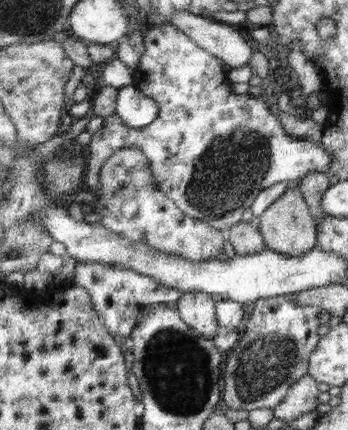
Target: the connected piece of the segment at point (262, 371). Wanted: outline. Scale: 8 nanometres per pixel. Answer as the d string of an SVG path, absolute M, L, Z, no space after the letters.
M288 296L255 301L249 307L251 314L246 319L246 328L240 332L241 342L227 353L226 366L223 370L225 390L222 393L222 400L227 408L232 409L272 409L280 405L288 396L289 389L308 374L309 357L317 349L321 337L318 335L318 327L323 312L319 308L297 306L295 300Z

